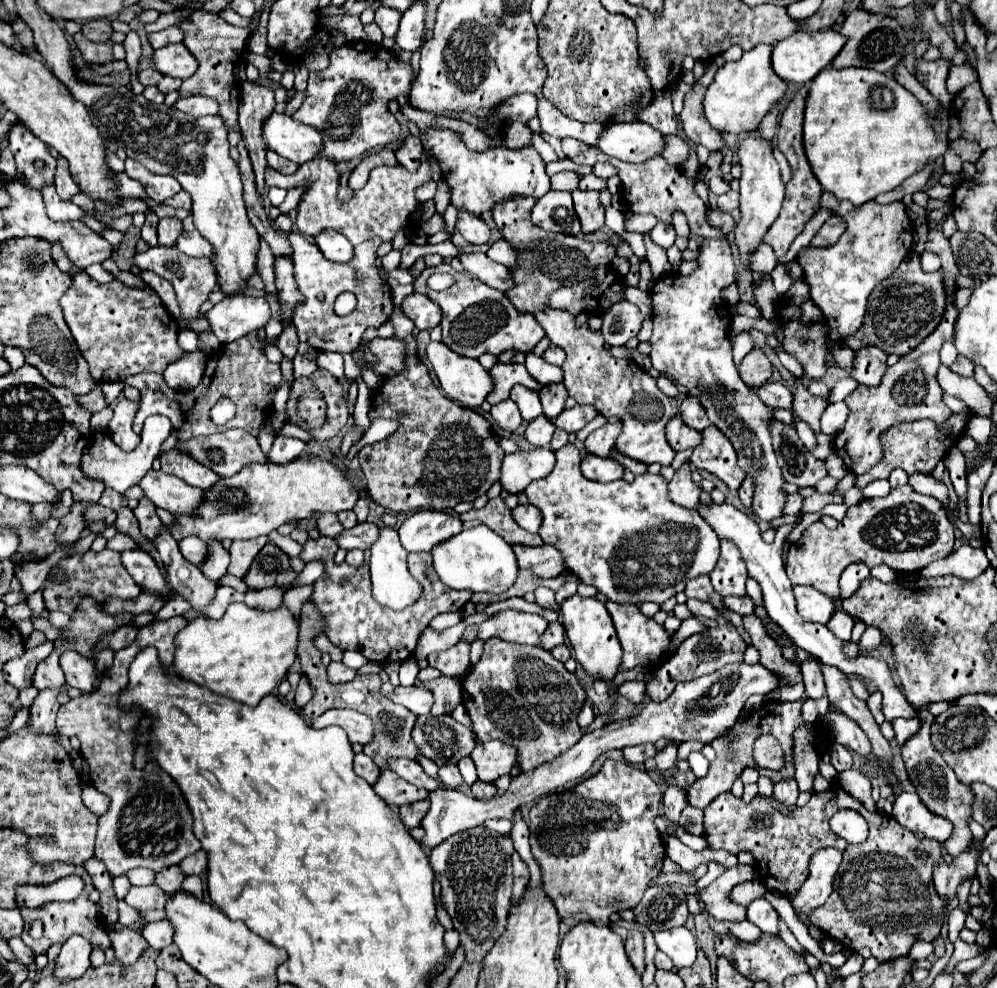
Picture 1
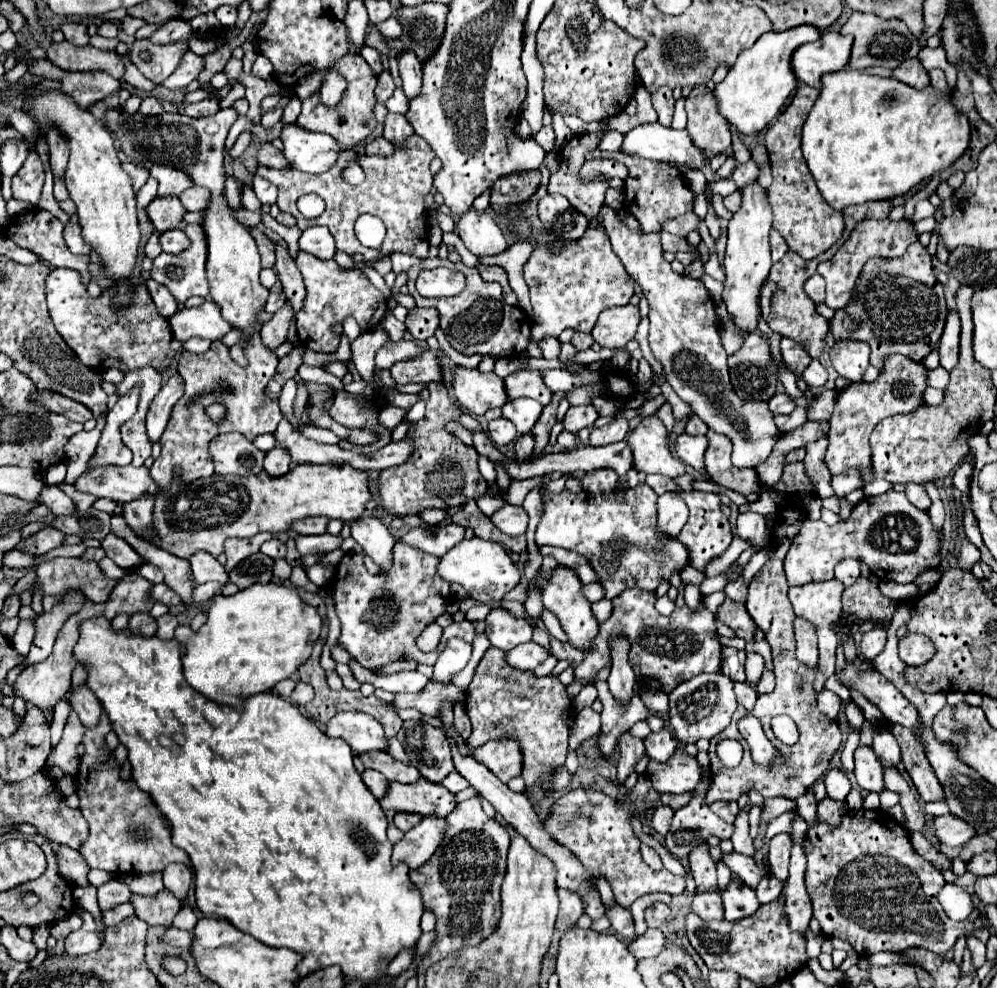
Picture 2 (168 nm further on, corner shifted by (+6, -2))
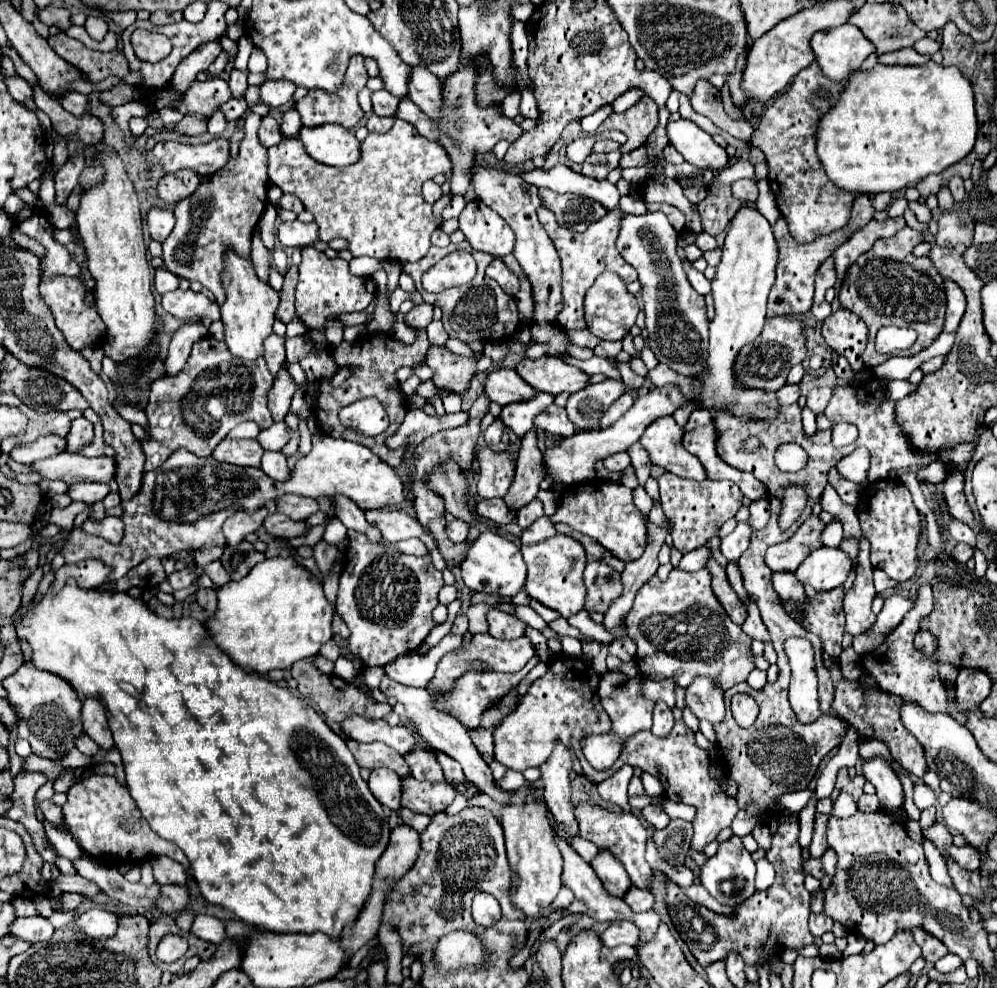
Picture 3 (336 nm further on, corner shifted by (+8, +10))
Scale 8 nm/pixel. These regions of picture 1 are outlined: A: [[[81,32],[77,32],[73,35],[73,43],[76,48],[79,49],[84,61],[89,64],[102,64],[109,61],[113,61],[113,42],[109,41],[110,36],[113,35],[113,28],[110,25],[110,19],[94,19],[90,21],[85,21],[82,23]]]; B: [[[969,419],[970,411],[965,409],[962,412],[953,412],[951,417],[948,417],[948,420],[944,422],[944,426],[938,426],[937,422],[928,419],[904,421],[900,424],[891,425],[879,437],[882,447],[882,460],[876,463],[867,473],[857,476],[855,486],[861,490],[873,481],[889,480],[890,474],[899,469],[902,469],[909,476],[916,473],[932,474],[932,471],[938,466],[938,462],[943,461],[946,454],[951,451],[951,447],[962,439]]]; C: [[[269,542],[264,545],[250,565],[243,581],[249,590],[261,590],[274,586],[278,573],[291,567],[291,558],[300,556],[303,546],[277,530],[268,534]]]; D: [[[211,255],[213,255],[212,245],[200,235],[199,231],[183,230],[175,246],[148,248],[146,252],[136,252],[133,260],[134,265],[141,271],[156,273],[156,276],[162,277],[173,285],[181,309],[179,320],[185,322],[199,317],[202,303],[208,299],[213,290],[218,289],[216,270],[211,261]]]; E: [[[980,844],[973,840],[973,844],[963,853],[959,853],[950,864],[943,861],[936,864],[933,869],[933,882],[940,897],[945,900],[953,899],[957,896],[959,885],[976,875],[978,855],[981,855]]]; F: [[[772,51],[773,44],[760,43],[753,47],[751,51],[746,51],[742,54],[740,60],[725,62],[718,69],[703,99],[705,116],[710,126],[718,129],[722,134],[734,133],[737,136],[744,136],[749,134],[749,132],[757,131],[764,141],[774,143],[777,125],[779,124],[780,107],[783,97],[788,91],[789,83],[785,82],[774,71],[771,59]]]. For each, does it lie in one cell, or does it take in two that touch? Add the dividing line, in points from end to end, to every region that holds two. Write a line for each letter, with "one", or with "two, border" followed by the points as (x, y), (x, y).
A: two, border (80, 32), (89, 40), (108, 41)
B: one
C: two, border (269, 542), (275, 544), (291, 557)
D: two, border (174, 247), (189, 256), (205, 256), (210, 258)
E: one
F: two, border (781, 103), (777, 103), (763, 117), (757, 130)

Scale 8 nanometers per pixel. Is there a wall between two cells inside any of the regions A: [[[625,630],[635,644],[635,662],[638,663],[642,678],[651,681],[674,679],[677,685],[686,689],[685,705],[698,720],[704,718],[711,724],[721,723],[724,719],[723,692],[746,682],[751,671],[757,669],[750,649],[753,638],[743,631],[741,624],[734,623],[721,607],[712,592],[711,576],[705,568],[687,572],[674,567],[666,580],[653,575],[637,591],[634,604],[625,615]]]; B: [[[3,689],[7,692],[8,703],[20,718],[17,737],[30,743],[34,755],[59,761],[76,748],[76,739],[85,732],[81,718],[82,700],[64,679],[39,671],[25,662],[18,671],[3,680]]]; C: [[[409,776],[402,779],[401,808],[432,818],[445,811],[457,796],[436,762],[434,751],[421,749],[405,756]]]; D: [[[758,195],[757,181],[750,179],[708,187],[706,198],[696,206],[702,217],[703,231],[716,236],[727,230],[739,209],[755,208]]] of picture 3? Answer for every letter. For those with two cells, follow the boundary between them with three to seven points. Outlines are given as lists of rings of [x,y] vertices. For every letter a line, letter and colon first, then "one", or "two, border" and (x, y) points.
A: two, border (685, 688), (697, 677), (702, 676), (709, 677), (722, 692)
B: one
C: two, border (409, 776), (431, 782), (445, 780)
D: two, border (731, 184), (731, 193), (736, 198), (747, 200), (754, 204)

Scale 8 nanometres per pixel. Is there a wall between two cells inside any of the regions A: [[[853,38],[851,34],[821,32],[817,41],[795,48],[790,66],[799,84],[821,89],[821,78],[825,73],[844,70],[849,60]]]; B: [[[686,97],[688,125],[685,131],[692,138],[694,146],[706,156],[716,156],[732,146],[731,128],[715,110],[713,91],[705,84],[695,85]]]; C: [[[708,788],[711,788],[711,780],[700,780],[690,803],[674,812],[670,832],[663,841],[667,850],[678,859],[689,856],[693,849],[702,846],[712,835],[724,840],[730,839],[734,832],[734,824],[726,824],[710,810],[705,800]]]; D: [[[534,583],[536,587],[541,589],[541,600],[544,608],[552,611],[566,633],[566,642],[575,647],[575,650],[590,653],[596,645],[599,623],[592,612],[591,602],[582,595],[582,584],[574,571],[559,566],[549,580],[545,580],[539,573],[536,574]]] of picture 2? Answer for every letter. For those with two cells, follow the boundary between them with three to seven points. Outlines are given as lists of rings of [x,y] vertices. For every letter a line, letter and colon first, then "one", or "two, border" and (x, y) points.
A: one
B: one
C: one
D: one

